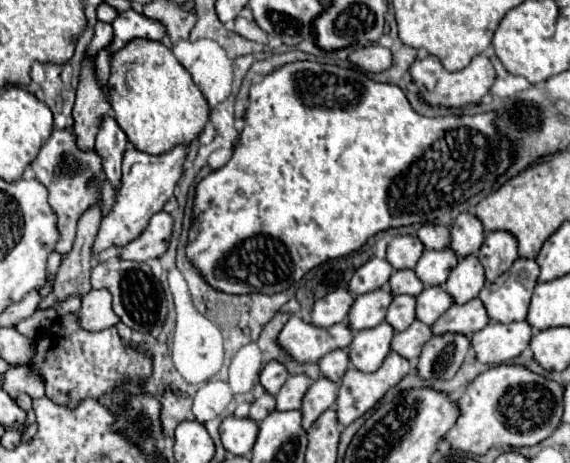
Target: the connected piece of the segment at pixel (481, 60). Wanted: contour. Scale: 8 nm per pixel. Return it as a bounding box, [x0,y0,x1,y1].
[410,55,496,107]

